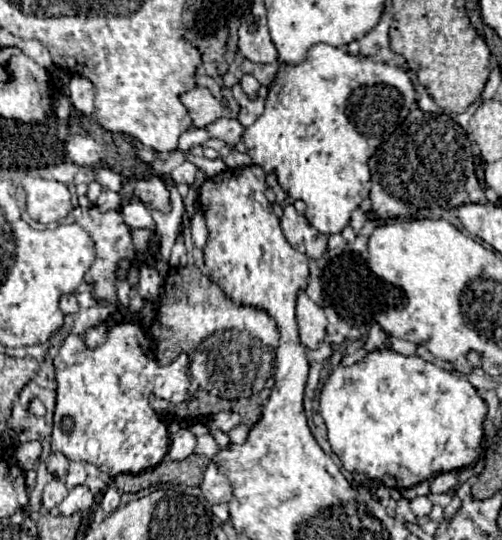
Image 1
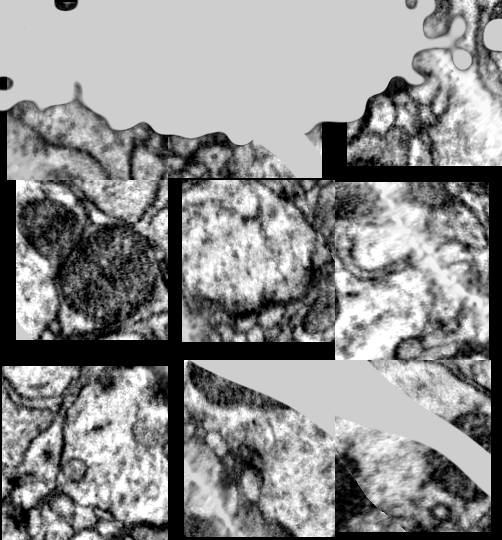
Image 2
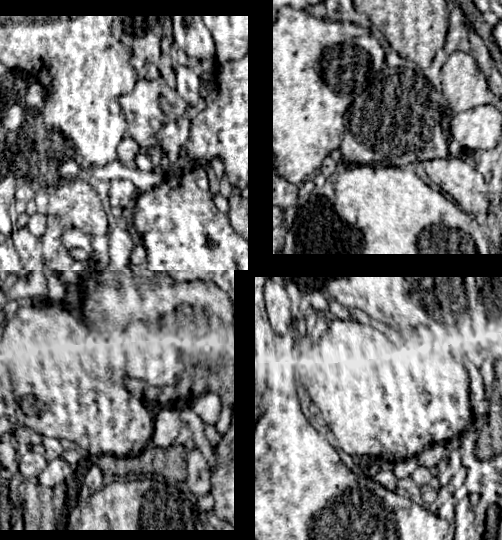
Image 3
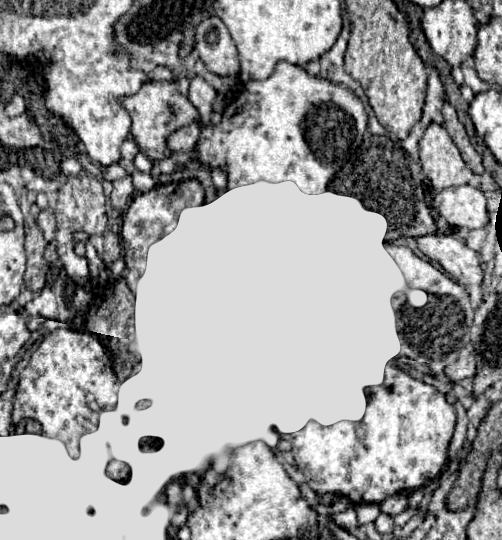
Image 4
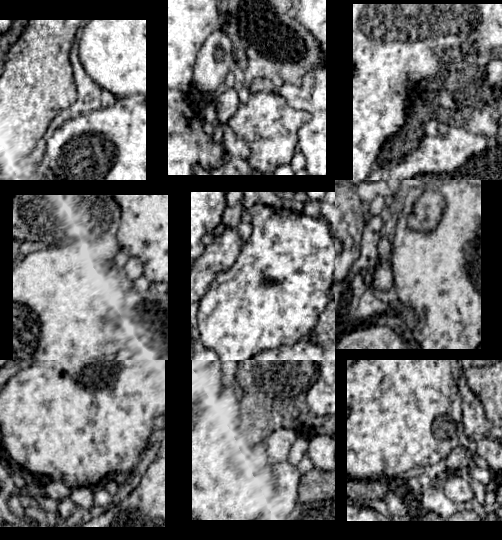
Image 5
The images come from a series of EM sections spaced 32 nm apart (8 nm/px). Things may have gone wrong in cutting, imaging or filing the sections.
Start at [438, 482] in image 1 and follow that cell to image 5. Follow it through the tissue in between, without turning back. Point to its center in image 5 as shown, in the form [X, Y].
[56, 491]

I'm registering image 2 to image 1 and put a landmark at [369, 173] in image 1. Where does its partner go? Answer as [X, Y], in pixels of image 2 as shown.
[54, 292]

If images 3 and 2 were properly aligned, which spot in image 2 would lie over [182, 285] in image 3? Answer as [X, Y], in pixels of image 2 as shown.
[52, 151]

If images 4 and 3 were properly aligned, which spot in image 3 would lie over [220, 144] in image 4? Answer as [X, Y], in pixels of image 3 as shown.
[212, 128]

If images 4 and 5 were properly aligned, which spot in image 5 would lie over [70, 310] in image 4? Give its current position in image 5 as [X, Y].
[342, 311]

